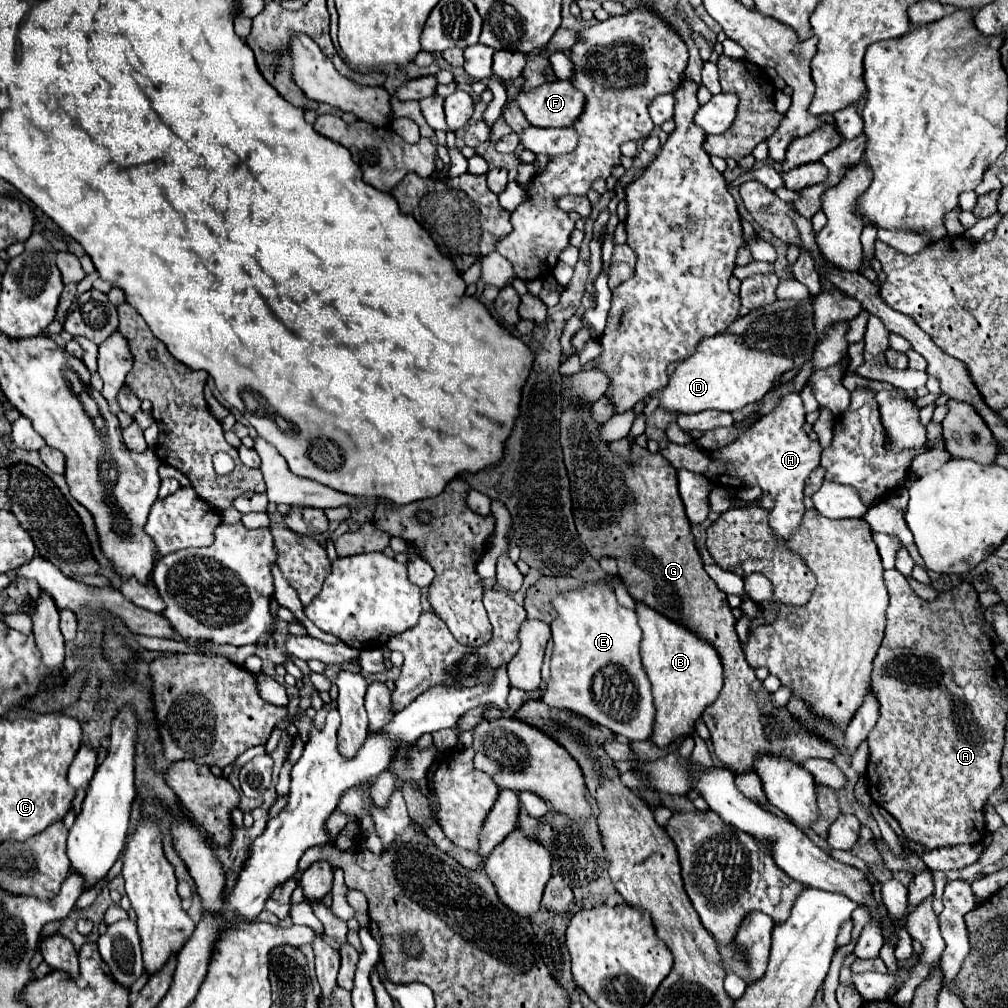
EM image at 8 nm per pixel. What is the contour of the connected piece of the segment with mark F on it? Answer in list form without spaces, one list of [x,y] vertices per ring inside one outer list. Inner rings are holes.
[[[547,81],[531,91],[521,89],[515,101],[535,127],[571,127],[583,111],[583,93],[569,81]]]

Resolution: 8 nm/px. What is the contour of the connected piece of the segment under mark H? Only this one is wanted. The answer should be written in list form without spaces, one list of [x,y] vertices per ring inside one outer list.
[[[787,393],[781,397],[781,401],[775,405],[771,413],[763,415],[747,431],[747,435],[739,437],[737,441],[723,449],[703,451],[695,443],[691,445],[669,443],[665,449],[661,449],[661,455],[671,465],[675,465],[675,469],[689,469],[707,475],[717,486],[731,486],[733,483],[757,485],[763,489],[763,493],[771,495],[773,499],[781,499],[781,505],[773,505],[773,509],[769,509],[769,527],[775,531],[775,535],[789,541],[793,533],[799,529],[803,515],[807,511],[803,505],[805,481],[809,473],[819,465],[819,457],[823,451],[817,441],[811,441],[807,433],[803,433],[803,423],[805,409],[801,395]]]

